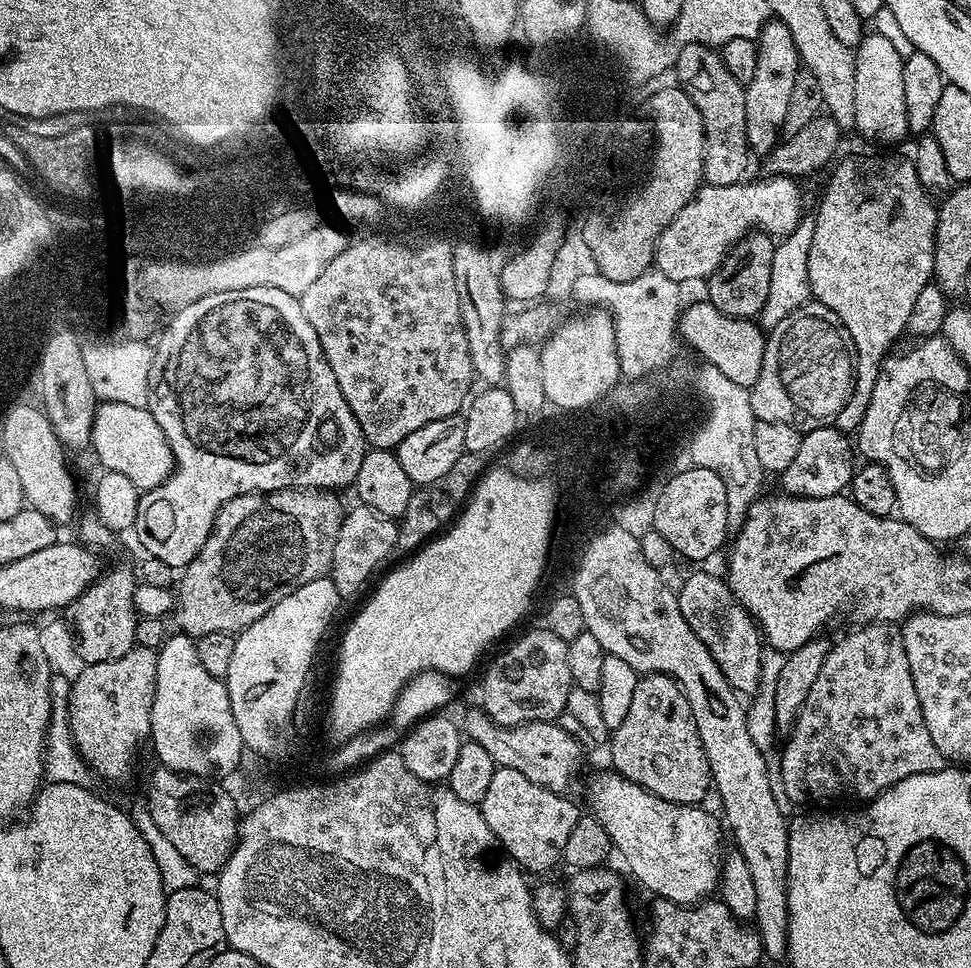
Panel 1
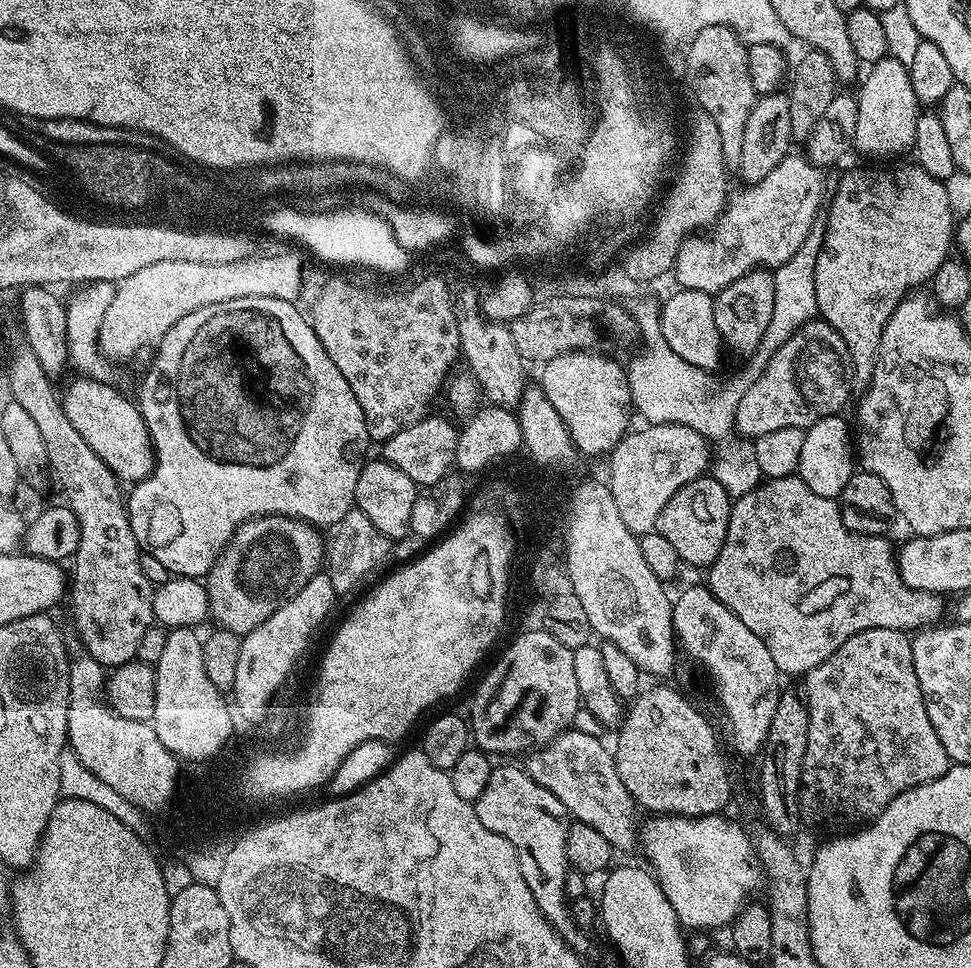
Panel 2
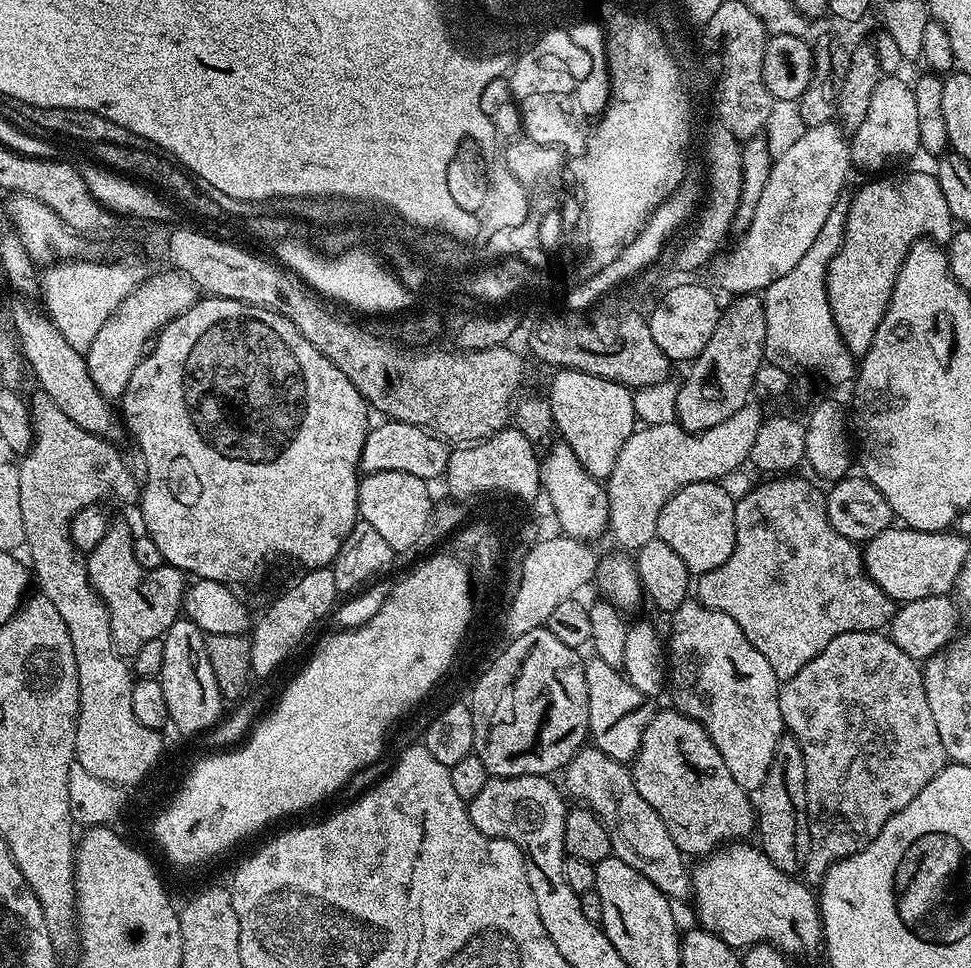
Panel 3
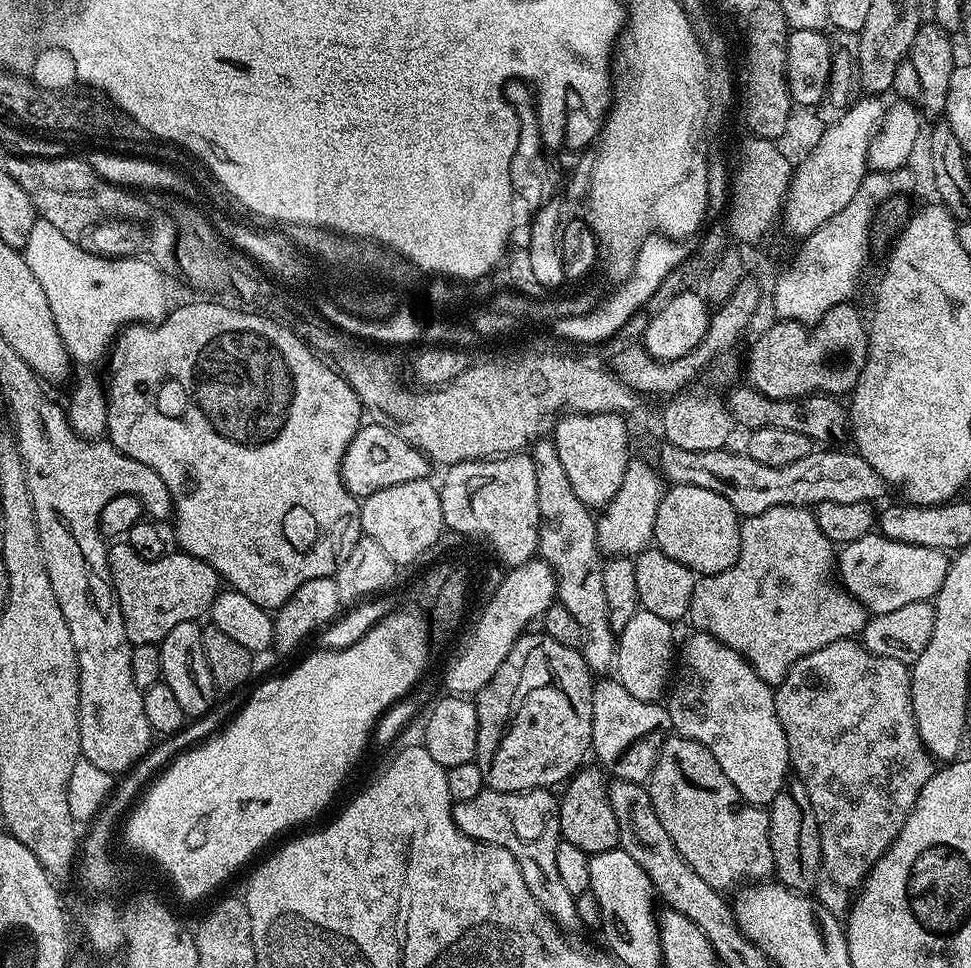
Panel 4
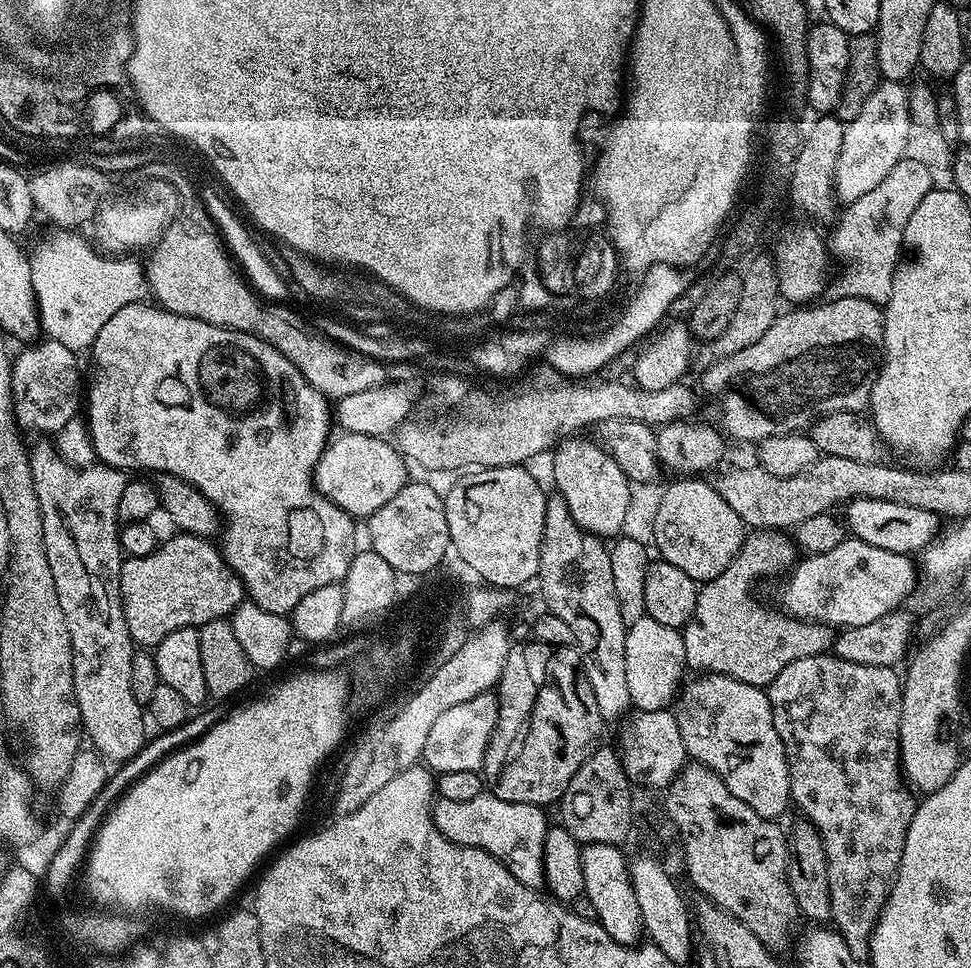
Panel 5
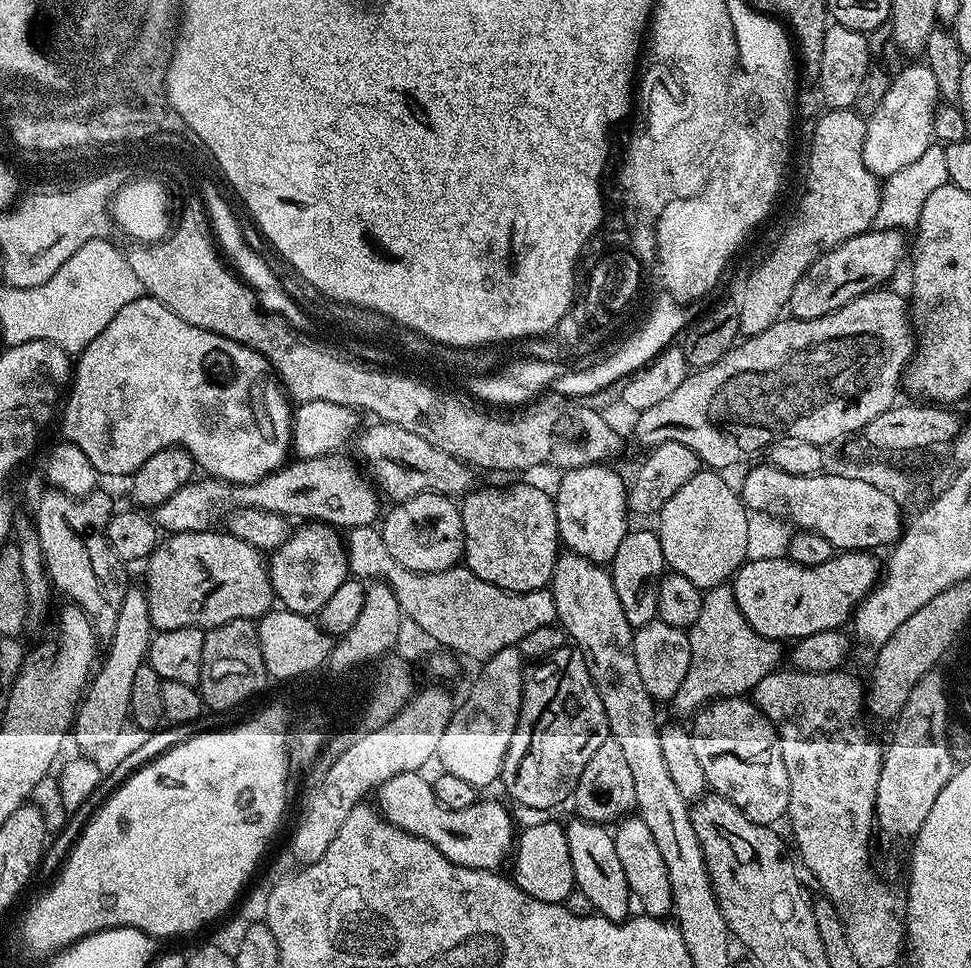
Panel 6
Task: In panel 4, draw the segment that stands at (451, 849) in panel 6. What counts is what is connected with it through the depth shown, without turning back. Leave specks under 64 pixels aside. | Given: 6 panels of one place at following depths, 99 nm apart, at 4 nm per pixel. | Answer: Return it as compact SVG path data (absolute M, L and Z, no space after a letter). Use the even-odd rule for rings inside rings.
M535 788L534 790L526 790L525 792L493 792L485 790L482 794L478 794L478 798L470 798L463 802L457 803L454 808L456 824L466 835L472 840L481 840L487 844L497 844L506 850L510 850L510 854L514 854L514 858L518 862L518 866L522 870L522 878L526 882L526 886L530 890L530 894L534 894L534 898L544 907L546 914L551 920L556 921L561 929L577 927L580 924L578 910L576 909L576 897L566 890L566 886L562 884L562 878L558 874L558 862L555 861L556 848L562 841L560 835L560 805L557 797L547 788Z

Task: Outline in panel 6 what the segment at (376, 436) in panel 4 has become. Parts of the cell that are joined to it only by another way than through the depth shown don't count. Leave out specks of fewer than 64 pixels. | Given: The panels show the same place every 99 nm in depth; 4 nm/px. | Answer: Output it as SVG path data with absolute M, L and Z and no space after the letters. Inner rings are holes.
M329 454L309 460L293 459L253 484L230 485L215 478L196 478L162 502L155 509L154 520L168 534L206 532L215 525L212 523L218 516L216 510L227 513L237 508L257 508L289 518L301 516L301 521L319 522L337 530L367 528L375 525L381 515L381 497L373 481L361 469L360 472L350 461L343 460L340 454Z

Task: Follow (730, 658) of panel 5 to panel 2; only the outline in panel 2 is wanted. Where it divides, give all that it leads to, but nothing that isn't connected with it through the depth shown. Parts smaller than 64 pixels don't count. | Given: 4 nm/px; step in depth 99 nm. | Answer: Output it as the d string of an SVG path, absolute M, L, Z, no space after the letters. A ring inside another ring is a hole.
M796 474L786 478L765 479L757 484L754 490L732 500L730 522L726 526L726 542L722 542L722 550L718 550L718 558L714 558L714 562L709 564L706 569L706 575L708 575L706 586L714 594L714 598L718 598L718 602L722 602L722 606L726 606L726 610L738 614L738 618L742 618L742 623L752 633L758 634L758 638L762 638L766 650L770 650L770 658L774 658L774 666L785 677L803 677L822 662L826 662L826 658L830 658L830 654L834 654L834 650L838 650L838 646L842 646L842 642L854 638L854 634L858 634L862 630L881 628L882 630L911 633L913 630L935 625L943 617L940 615L946 612L946 604L944 608L945 597L941 593L923 592L917 588L906 586L902 582L900 571L896 568L894 544L892 548L891 542L887 540L887 535L872 535L848 529L843 524L841 511L841 505L835 499L814 494L812 490L807 488L806 482L800 480Z

